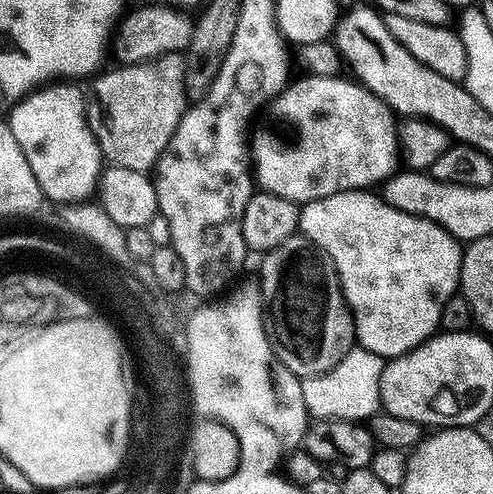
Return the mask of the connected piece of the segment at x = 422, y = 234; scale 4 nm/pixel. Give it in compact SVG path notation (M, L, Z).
M371 190L339 191L330 197L315 199L300 207L300 226L305 239L318 245L332 258L340 278L344 299L352 310L356 325L356 343L385 361L405 355L437 334L443 307L457 294L462 265L461 240L434 221L402 213L385 203Z

